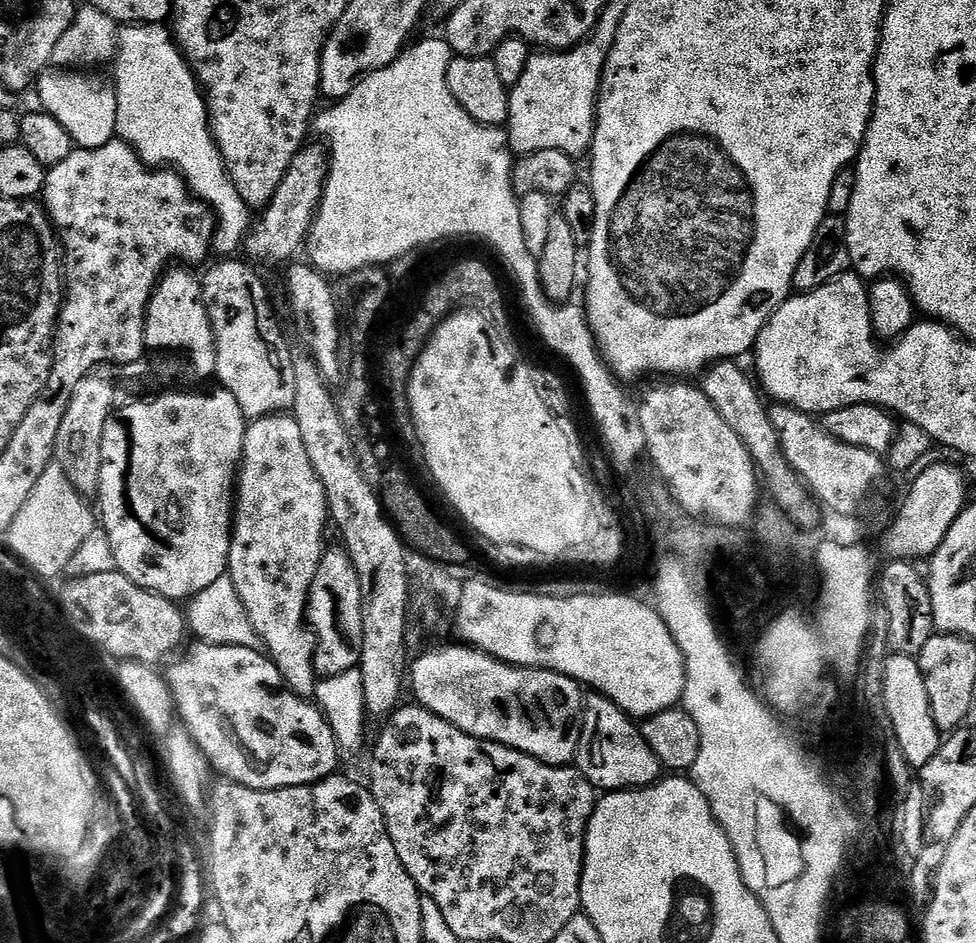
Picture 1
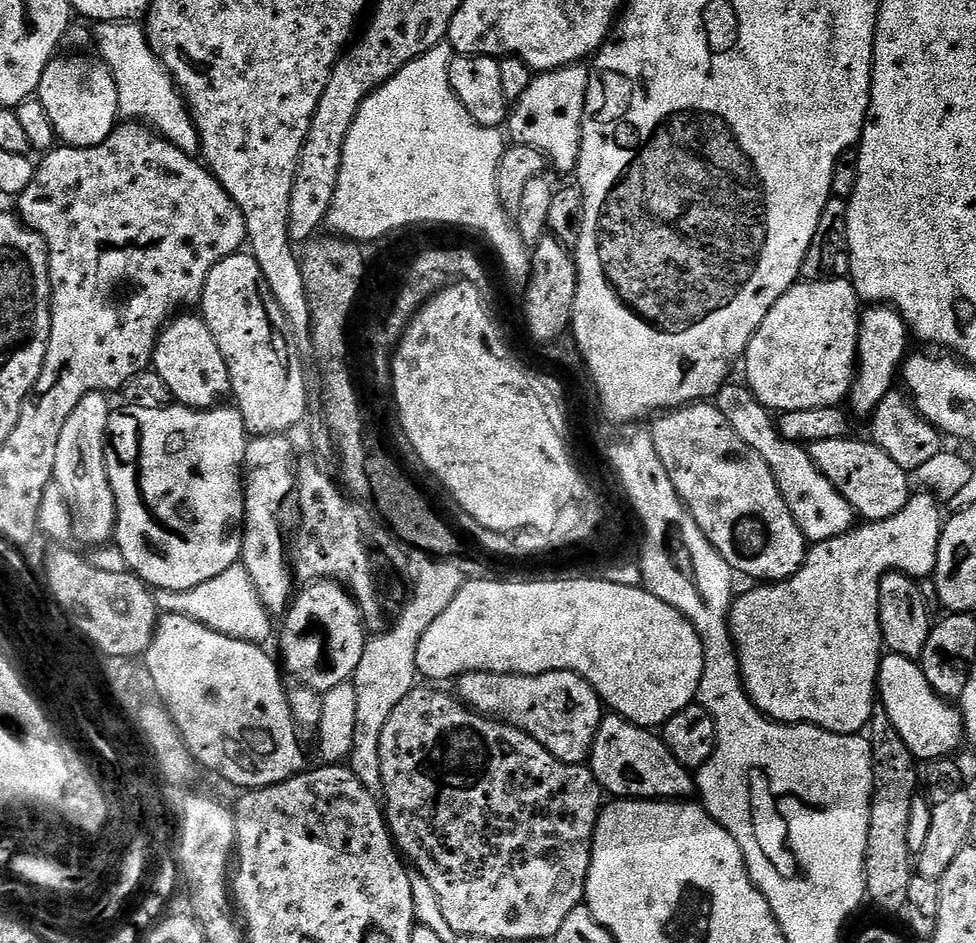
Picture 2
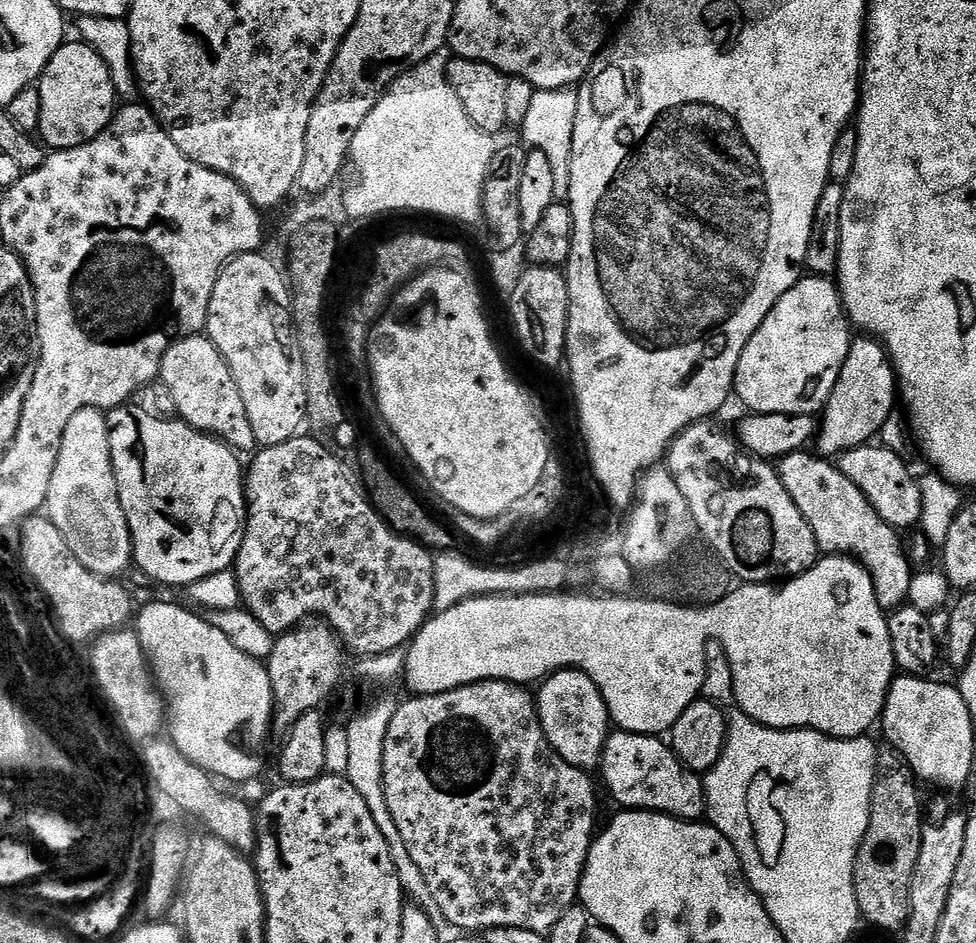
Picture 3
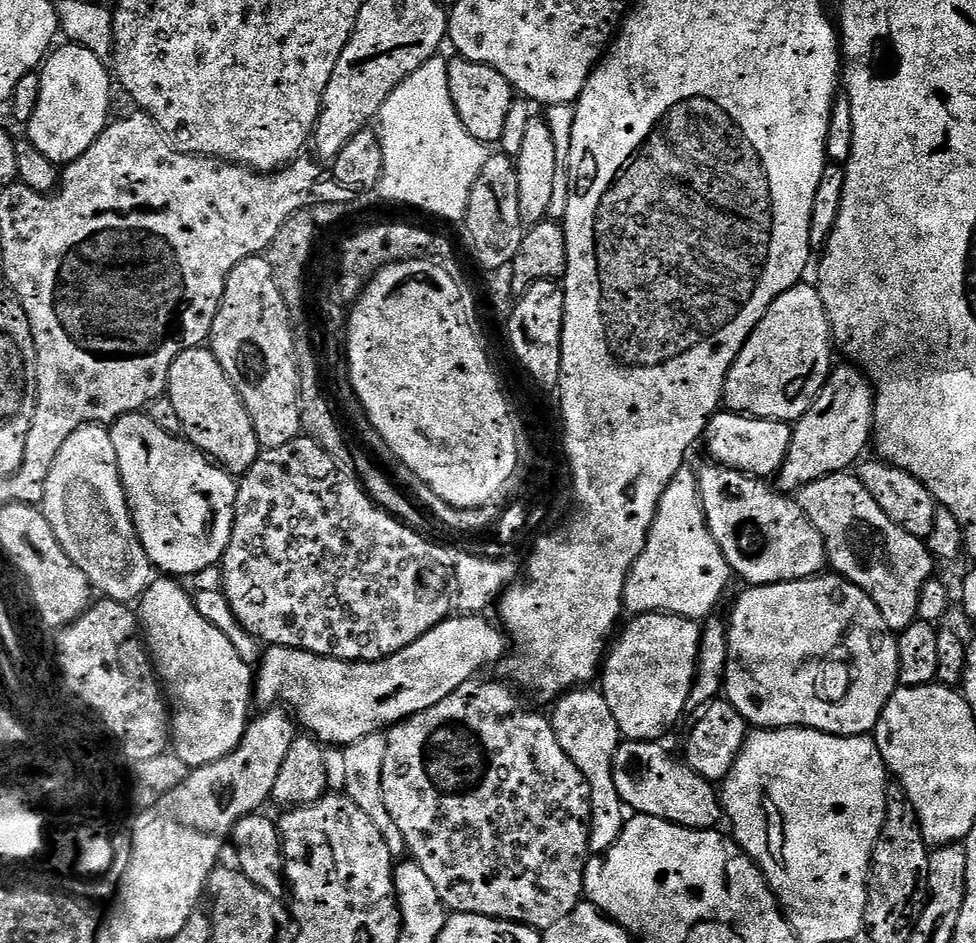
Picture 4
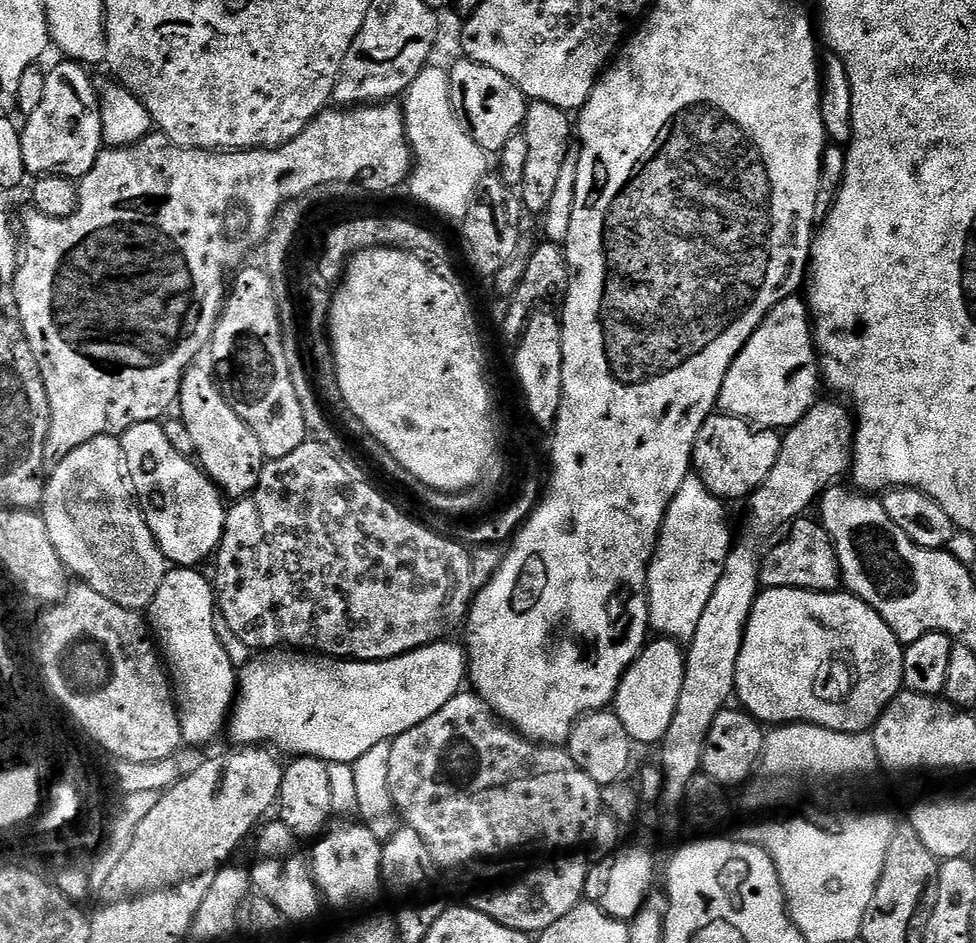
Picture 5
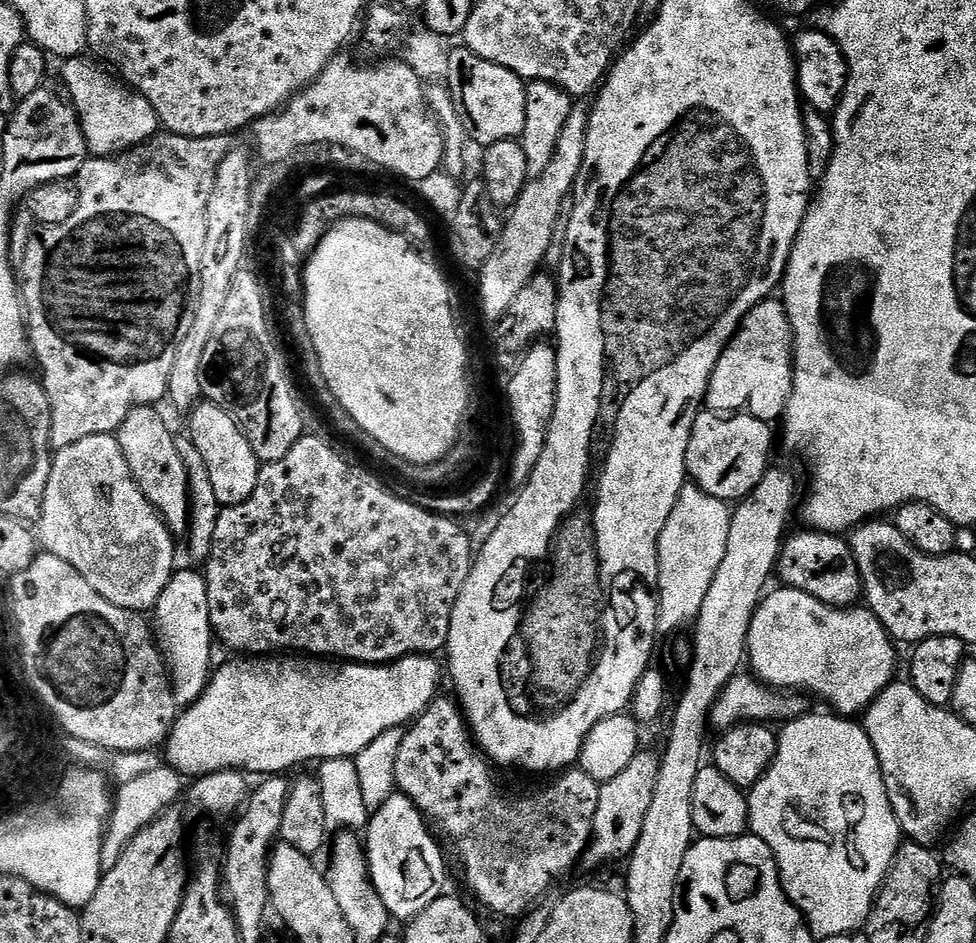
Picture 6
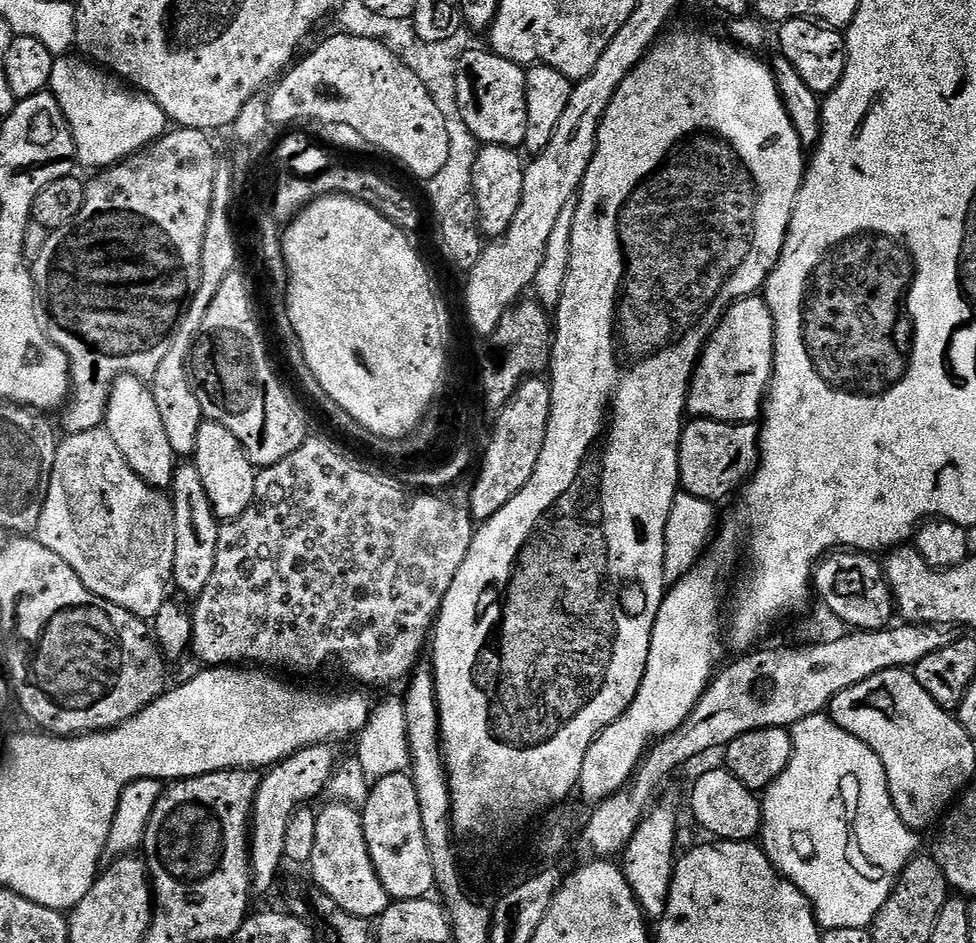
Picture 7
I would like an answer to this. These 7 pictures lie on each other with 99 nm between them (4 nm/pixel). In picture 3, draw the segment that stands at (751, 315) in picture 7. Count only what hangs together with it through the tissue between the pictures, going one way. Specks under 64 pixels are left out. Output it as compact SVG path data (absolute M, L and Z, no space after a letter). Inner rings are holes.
M805 275L766 314L762 326L750 338L746 350L742 350L742 358L736 367L735 395L740 395L742 403L752 414L790 414L791 416L811 416L819 413L827 404L834 390L834 382L838 382L838 374L848 357L848 351L854 339L848 333L850 321L844 315L844 304L840 301L839 287L831 279Z

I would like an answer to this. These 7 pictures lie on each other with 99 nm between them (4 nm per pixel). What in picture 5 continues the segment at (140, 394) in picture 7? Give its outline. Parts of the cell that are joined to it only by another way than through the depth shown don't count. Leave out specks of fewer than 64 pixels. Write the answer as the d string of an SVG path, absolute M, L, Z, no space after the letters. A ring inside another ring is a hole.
M151 420L131 424L129 428L123 429L122 464L126 469L126 476L140 513L144 515L146 526L150 526L165 561L176 566L200 566L207 556L209 559L220 546L220 539L224 533L226 504L223 504L225 501L220 489L208 479L204 469L193 463L189 457L178 454L178 451L170 446L161 425Z

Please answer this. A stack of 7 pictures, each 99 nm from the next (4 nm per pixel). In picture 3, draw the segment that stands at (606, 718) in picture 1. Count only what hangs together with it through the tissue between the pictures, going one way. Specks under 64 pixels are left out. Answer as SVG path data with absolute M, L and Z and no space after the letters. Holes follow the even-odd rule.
M613 731L604 744L602 773L608 792L624 810L663 812L678 820L699 821L706 812L704 781L686 768L660 736Z

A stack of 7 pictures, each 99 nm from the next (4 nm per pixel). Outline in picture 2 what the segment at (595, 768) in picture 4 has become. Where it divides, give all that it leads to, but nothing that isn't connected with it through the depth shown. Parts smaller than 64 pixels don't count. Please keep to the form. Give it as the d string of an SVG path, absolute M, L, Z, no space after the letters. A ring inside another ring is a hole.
M547 672L542 676L494 676L491 674L469 674L458 680L458 696L473 712L499 720L502 724L512 724L518 730L530 734L543 748L550 750L554 758L563 764L583 765L591 757L592 743L600 729L602 719L602 701L600 695L592 689L577 672Z

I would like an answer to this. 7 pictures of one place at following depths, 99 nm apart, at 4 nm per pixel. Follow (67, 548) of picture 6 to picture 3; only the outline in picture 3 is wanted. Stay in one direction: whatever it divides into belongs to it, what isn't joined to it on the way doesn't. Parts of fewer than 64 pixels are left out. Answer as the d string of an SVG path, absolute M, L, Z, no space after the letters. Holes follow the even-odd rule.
M83 408L70 418L60 443L60 452L52 466L52 481L46 501L46 515L58 526L62 538L70 546L74 558L96 576L120 578L133 563L132 535L126 522L126 514L120 505L116 475L112 469L112 455L108 445L108 417L101 409Z

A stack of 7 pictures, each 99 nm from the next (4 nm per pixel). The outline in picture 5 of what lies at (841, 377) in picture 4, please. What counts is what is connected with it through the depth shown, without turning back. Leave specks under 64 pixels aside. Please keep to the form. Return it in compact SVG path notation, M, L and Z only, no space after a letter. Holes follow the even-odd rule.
M817 399L812 409L783 433L780 453L770 474L766 474L747 501L749 530L756 536L768 536L775 528L783 529L789 522L803 517L807 513L804 511L817 503L821 490L831 485L835 476L849 471L853 439L853 413L836 400Z

